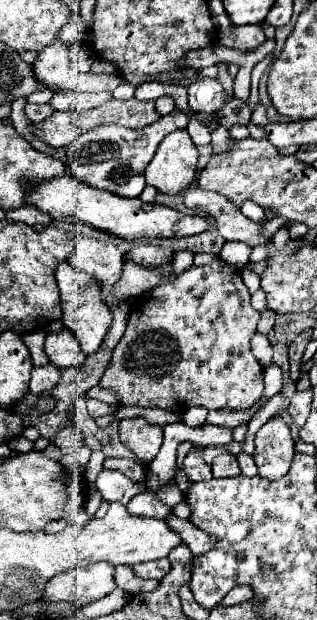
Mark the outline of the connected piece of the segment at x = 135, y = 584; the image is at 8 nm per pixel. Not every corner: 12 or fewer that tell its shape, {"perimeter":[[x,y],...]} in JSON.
{"perimeter":[[116,567],[114,581],[128,593],[146,593],[158,581],[136,577],[132,567]]}

